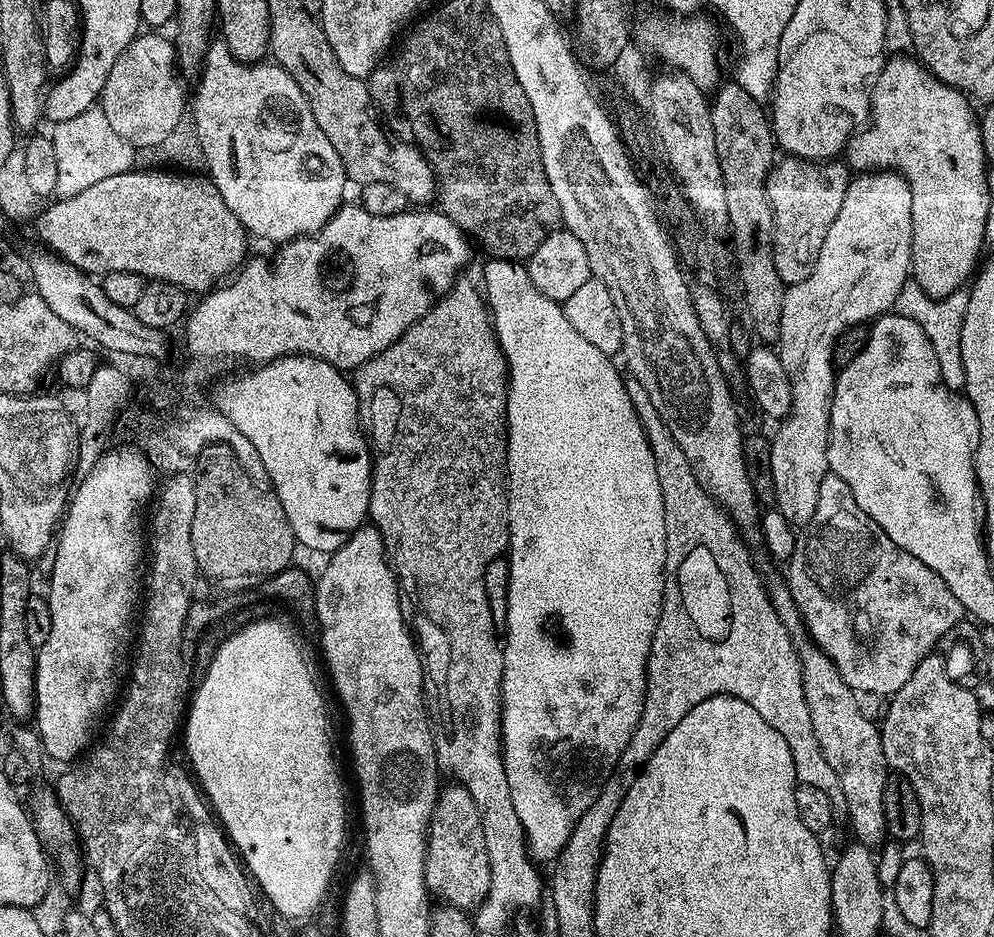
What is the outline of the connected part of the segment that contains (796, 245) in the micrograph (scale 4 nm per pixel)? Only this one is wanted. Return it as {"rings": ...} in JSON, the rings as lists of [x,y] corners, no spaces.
{"rings":[[[790,155],[780,159],[768,172],[766,190],[776,223],[774,266],[778,266],[778,278],[782,278],[787,286],[802,282],[810,270],[814,270],[818,250],[822,250],[822,241],[826,239],[834,218],[838,218],[842,198],[846,198],[850,169],[844,162],[799,160],[797,156]]]}

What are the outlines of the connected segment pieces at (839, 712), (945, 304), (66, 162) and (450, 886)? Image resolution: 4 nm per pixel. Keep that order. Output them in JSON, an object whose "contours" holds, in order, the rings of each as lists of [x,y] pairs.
{"contours":[[[[783,579],[767,585],[768,597],[778,614],[778,618],[787,626],[796,653],[800,655],[802,678],[806,704],[810,706],[810,720],[814,722],[814,732],[818,744],[822,746],[822,754],[834,774],[838,774],[838,782],[842,782],[842,795],[846,797],[847,823],[852,824],[852,832],[857,841],[869,846],[880,844],[886,840],[886,814],[884,813],[884,787],[890,769],[884,751],[877,721],[864,716],[860,709],[861,697],[838,674],[834,662],[812,643],[800,618],[800,611],[790,594],[787,583]]],[[[915,282],[902,286],[896,299],[895,311],[922,326],[930,346],[934,346],[934,358],[938,358],[938,370],[942,370],[942,382],[952,392],[960,392],[966,382],[966,370],[962,366],[962,326],[968,309],[968,292],[957,290],[936,299]]],[[[99,106],[78,114],[78,118],[61,120],[53,128],[56,129],[51,129],[50,135],[54,150],[58,153],[58,186],[55,190],[57,197],[82,194],[86,186],[95,186],[97,182],[102,182],[102,178],[133,171],[135,164],[132,163],[138,156],[137,149],[126,142],[126,138],[114,134],[106,114]]],[[[458,782],[441,787],[436,798],[436,809],[432,812],[432,823],[428,825],[428,857],[426,858],[426,886],[433,897],[442,900],[445,905],[475,910],[490,894],[490,854],[486,850],[486,834],[482,834],[482,818],[478,814],[478,806],[474,806],[474,798],[470,798],[470,790],[466,790]]]]}

